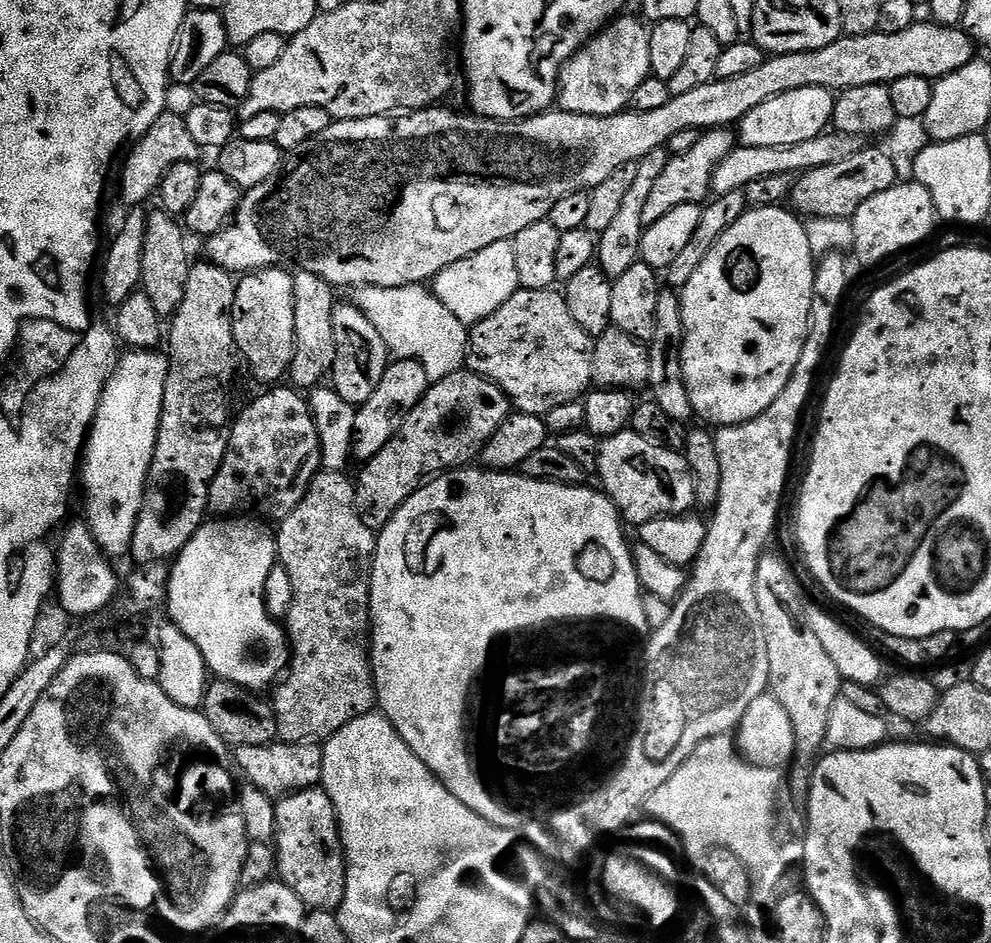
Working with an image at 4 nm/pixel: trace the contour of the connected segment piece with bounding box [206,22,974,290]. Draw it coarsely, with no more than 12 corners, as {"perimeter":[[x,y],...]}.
{"perimeter":[[963,27],[772,56],[659,110],[338,120],[207,237],[233,274],[427,285],[803,88],[939,78]]}

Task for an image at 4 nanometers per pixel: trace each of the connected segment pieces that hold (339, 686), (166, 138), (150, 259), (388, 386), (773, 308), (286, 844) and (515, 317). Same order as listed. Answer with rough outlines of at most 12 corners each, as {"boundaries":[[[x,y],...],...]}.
{"boundaries":[[[321,470],[279,521],[292,658],[270,700],[286,744],[378,704],[377,533]],[[166,110],[135,141],[120,176],[128,206],[202,150],[183,116]],[[149,213],[143,291],[160,316],[184,301],[192,258],[183,225]],[[393,359],[359,405],[352,455],[367,462],[398,434],[430,381]],[[784,206],[744,213],[682,289],[709,425],[782,394],[817,261]],[[323,787],[277,799],[276,871],[312,910],[344,901],[348,858]],[[521,288],[470,332],[516,412],[593,387],[594,337],[556,290]]]}

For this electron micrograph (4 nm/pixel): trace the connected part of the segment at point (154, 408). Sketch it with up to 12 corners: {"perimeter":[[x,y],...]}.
{"perimeter":[[128,350],[82,453],[86,522],[127,557],[169,369]]}

